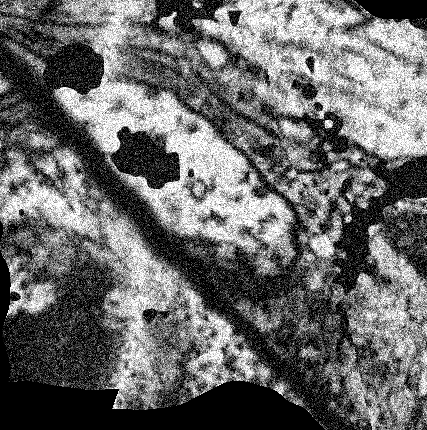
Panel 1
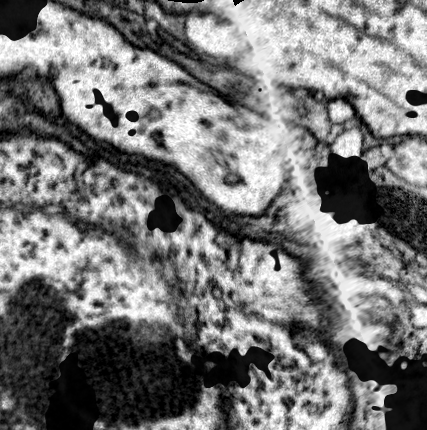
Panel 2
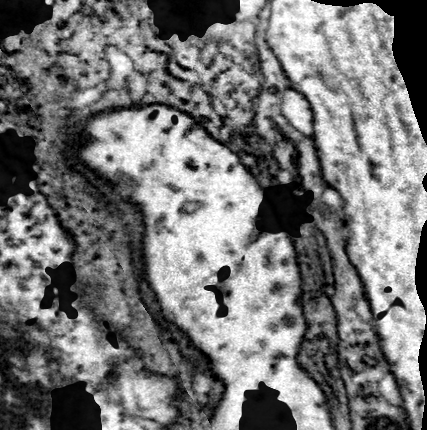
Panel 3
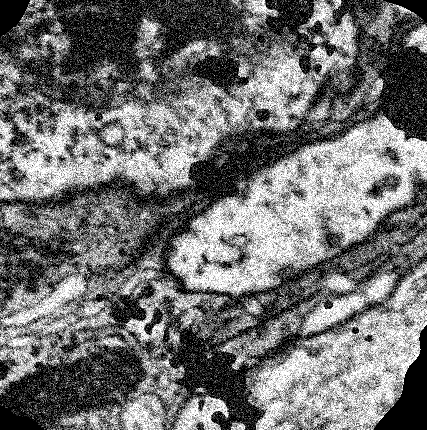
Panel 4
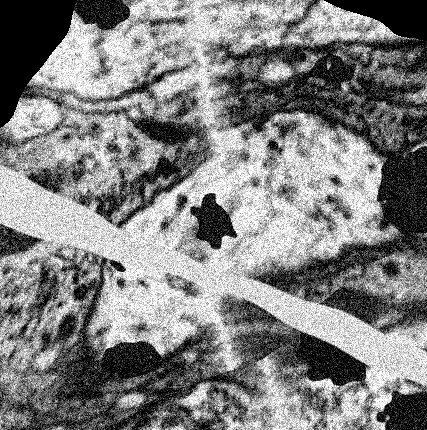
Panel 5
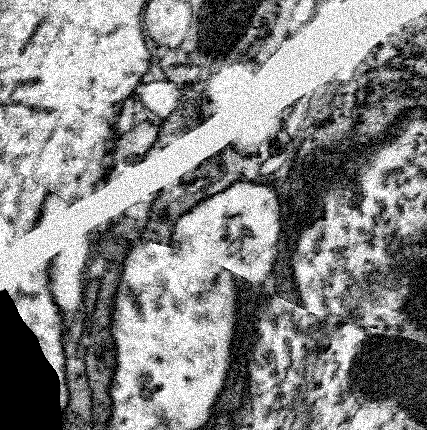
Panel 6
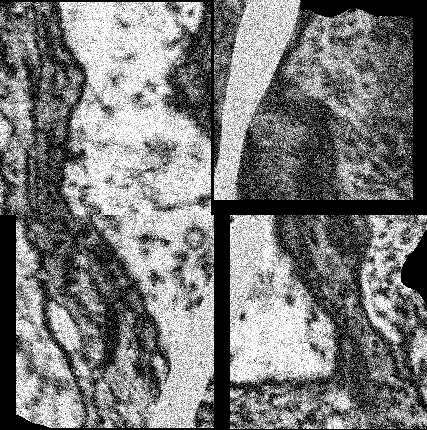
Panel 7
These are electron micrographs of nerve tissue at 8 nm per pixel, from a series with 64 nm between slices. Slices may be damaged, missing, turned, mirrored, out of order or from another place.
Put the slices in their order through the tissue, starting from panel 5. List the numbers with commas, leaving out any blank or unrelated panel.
5, 7, 3, 1, 4, 6, 2

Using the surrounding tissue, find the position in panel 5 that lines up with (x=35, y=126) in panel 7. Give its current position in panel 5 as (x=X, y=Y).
(x=361, y=90)

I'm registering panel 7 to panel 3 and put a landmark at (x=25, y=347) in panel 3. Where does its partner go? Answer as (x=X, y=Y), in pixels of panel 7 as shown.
(x=398, y=190)

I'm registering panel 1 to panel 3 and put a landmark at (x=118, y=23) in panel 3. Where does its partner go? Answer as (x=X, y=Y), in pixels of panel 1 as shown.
(x=392, y=316)

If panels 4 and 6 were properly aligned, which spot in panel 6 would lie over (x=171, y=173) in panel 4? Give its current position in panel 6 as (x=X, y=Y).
(x=325, y=252)

